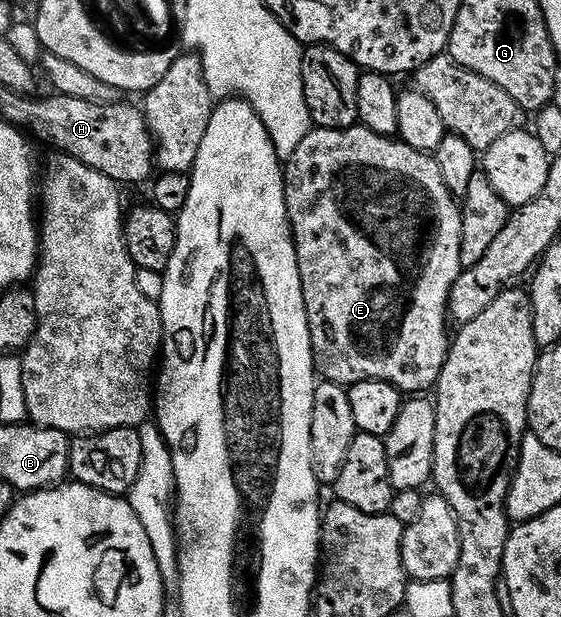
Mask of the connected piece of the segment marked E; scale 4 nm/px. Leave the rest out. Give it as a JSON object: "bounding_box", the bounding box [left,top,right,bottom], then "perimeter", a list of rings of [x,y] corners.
{"bounding_box":[283,122,462,394],"perimeter":[[[360,122],[352,124],[349,128],[322,128],[320,126],[313,126],[310,127],[309,133],[303,138],[303,142],[299,142],[299,146],[295,146],[293,153],[287,157],[287,163],[283,168],[283,175],[285,178],[285,209],[289,215],[289,231],[293,233],[293,245],[295,246],[297,265],[299,266],[299,282],[303,290],[303,306],[307,310],[307,322],[309,323],[309,337],[311,338],[314,369],[316,369],[324,379],[346,386],[359,382],[360,380],[382,380],[383,382],[391,382],[405,394],[421,394],[424,393],[421,392],[424,388],[432,389],[434,385],[436,385],[439,374],[441,373],[445,355],[449,353],[451,336],[450,333],[445,333],[447,309],[449,306],[449,291],[455,282],[455,278],[462,270],[461,263],[459,262],[461,212],[458,201],[451,194],[451,190],[447,190],[447,182],[443,182],[443,174],[439,172],[436,155],[415,150],[415,146],[409,146],[407,142],[401,140],[396,135],[384,136],[375,130],[365,127],[365,125]]]}

